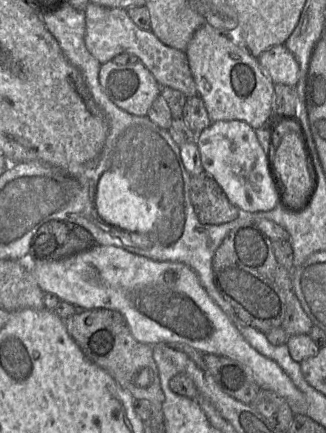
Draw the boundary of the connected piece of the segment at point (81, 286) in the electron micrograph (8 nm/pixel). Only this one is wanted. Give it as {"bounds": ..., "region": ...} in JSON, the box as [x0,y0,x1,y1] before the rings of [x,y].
{"bounds":[17,245,308,414],"region":[[[96,245],[87,251],[57,261],[35,262],[30,254],[17,260],[32,271],[44,293],[53,293],[60,301],[70,303],[78,310],[105,308],[120,312],[125,317],[133,337],[141,343],[152,346],[182,343],[202,353],[237,360],[252,370],[260,388],[272,390],[283,397],[294,414],[307,414],[308,401],[305,394],[277,362],[259,353],[245,340],[233,321],[208,295],[196,272],[189,266],[180,262],[152,260],[112,245]]]}

